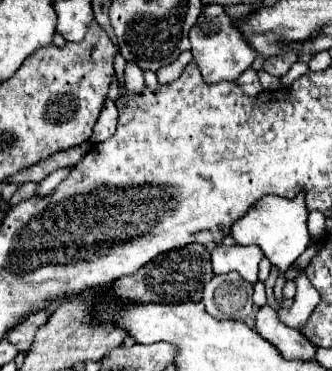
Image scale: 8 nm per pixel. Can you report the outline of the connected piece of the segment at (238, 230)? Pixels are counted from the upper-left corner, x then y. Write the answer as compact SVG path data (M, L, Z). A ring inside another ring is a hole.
M262 196L260 202L256 202L242 218L234 222L230 228L230 236L236 240L236 244L256 244L262 248L264 256L279 268L279 277L274 286L274 296L282 299L282 289L285 283L285 274L292 266L292 262L306 250L310 244L310 234L306 228L308 222L308 210L302 196L296 196L294 200L280 198L280 196Z

